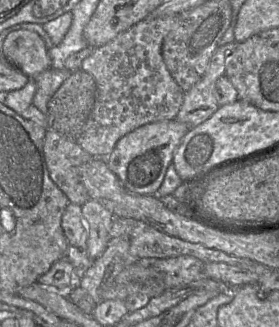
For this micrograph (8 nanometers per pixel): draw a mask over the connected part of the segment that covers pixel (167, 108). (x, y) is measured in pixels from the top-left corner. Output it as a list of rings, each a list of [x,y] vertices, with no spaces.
[[[167,16],[163,18],[144,18],[143,20],[139,21],[135,25],[133,25],[128,30],[120,33],[116,36],[113,40],[109,41],[108,43],[95,48],[92,53],[86,57],[81,63],[81,69],[93,76],[96,82],[96,99],[94,102],[94,106],[92,111],[87,119],[87,122],[83,128],[82,133],[76,139],[77,143],[89,154],[94,156],[95,158],[107,158],[111,152],[113,151],[116,143],[120,138],[122,138],[127,133],[133,131],[134,129],[143,126],[148,123],[153,123],[162,120],[171,120],[175,119],[182,104],[184,101],[184,91],[180,88],[180,86],[175,82],[171,74],[169,73],[163,57],[162,57],[162,43],[164,37],[172,28],[173,24],[175,23],[175,16]]]

